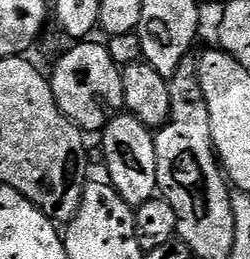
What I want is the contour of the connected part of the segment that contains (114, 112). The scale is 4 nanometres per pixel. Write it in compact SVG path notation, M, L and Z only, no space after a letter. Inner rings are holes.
M86 39L81 43L71 45L74 46L55 63L54 74L49 74L50 89L54 93L60 111L72 125L78 126L83 134L90 135L90 133L94 133L94 135L98 135L106 128L106 124L111 119L119 116L125 110L126 100L124 99L122 69L113 61L112 55L109 54L105 44L97 45L94 39Z

